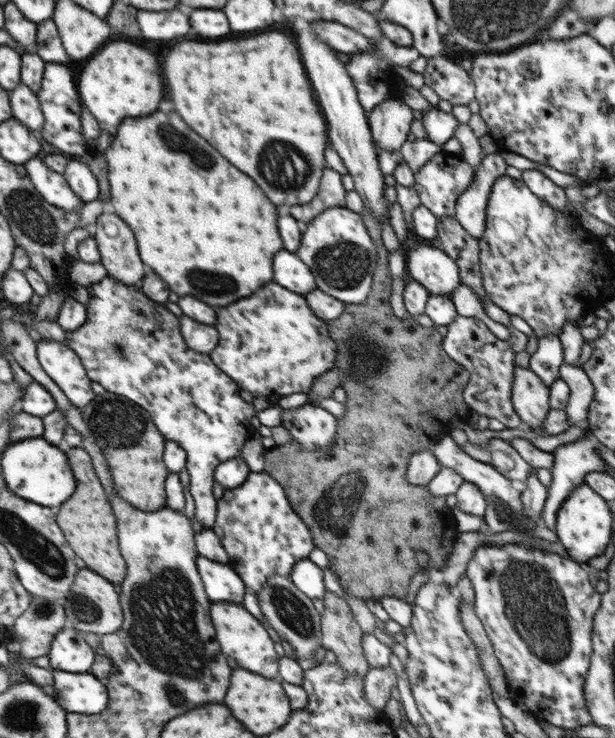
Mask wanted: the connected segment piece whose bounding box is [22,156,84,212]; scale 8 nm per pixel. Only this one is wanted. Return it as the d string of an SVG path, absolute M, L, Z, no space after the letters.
M41 156L32 157L22 165L26 168L30 182L37 187L46 202L66 212L82 209L84 204L81 202L81 196L69 186L65 175L46 166Z

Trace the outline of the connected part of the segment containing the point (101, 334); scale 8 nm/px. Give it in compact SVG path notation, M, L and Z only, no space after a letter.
M106 276L106 278L102 278L98 284L90 284L90 286L87 287L87 290L90 294L90 299L87 304L86 321L84 321L84 324L82 324L80 328L76 328L74 332L66 332L68 346L81 357L81 362L84 364L85 370L88 372L89 377L94 379L94 382L101 384L108 392L120 394L133 400L136 404L139 404L148 414L150 414L156 428L158 428L158 432L164 436L165 440L178 442L186 451L186 468L190 475L189 487L195 502L194 520L196 519L201 522L204 528L212 528L212 526L214 526L214 521L216 521L217 513L217 500L215 500L212 492L212 484L214 484L215 481L214 469L216 469L221 462L226 462L227 460L241 456L242 449L247 440L255 433L250 419L252 416L256 415L257 412L254 411L252 404L244 401L242 397L240 397L239 391L241 389L238 384L236 384L230 376L224 374L222 370L212 362L212 358L210 358L209 354L195 352L185 344L185 340L182 338L182 334L180 334L180 320L178 320L171 311L168 312L166 306L162 306L162 304L158 304L157 302L152 302L152 300L148 302L148 298L146 298L146 294L143 293L139 284L128 286L128 284L118 282L116 278Z

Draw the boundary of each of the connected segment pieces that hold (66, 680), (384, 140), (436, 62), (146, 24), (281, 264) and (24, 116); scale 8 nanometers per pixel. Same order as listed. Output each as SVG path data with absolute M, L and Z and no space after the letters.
M52 671L54 698L67 711L77 714L98 714L108 706L106 686L93 674Z
M388 98L368 112L367 120L374 143L385 151L401 152L401 147L411 139L409 131L414 117L402 99Z
M427 57L424 68L424 83L430 87L442 100L451 105L468 105L475 99L475 84L470 79L469 72L456 65L451 58Z
M180 10L166 12L138 12L138 24L144 38L150 40L172 40L190 32L188 16Z
M286 249L280 250L274 256L272 266L274 266L274 282L288 290L305 295L317 288L312 270L298 258L296 253L288 252Z
M24 84L9 91L9 94L13 117L28 126L30 131L41 133L44 126L44 115L37 94Z

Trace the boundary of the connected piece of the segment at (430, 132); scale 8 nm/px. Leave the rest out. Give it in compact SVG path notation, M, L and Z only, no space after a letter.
M430 106L427 112L422 112L422 124L426 132L425 140L444 146L450 138L454 138L460 122L450 114L442 112L437 107Z

